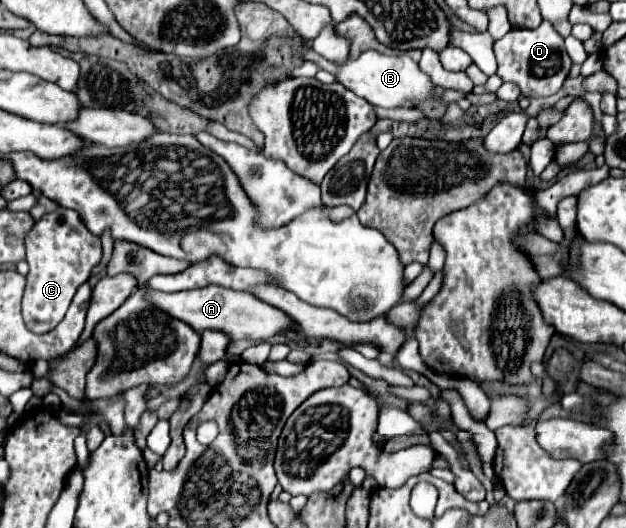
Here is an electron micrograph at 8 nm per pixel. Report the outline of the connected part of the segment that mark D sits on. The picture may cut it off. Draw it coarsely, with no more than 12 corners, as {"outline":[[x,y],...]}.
{"outline":[[546,20],[494,42],[496,74],[526,98],[556,94],[572,66]]}

